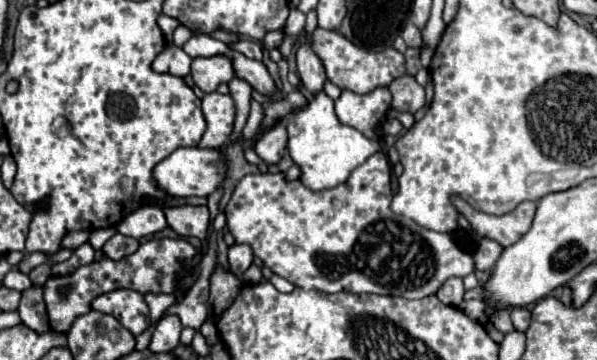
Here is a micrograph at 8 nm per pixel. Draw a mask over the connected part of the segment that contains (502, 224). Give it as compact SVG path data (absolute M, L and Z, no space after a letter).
M457 194L451 196L453 206L469 220L471 230L477 236L487 236L495 242L499 242L503 248L515 244L515 240L519 240L519 236L523 236L527 232L527 228L531 228L531 220L535 216L535 208L537 202L521 202L513 212L507 212L503 216L491 216L491 214L483 214L473 210L463 198L459 198Z

